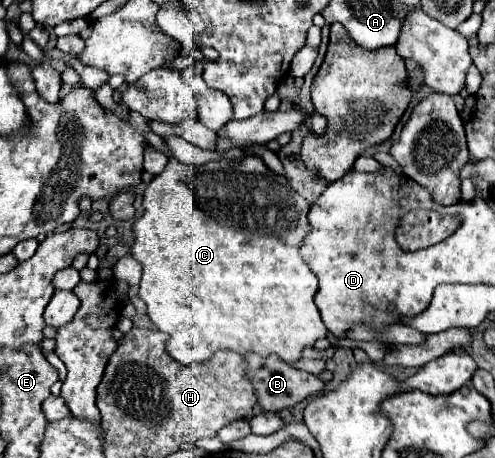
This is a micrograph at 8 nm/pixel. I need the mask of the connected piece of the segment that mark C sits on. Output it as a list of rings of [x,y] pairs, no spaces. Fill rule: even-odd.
[[[170,157],[166,169],[160,175],[156,175],[152,179],[152,183],[146,187],[144,215],[134,223],[134,243],[132,243],[130,255],[142,265],[142,283],[140,283],[138,298],[140,297],[139,299],[144,301],[142,310],[138,309],[133,320],[136,327],[154,329],[152,325],[154,323],[162,333],[166,333],[166,341],[168,340],[166,349],[172,355],[172,359],[180,361],[182,367],[194,365],[194,363],[204,363],[220,349],[238,351],[238,355],[248,355],[248,353],[278,355],[282,361],[300,359],[304,347],[312,347],[318,339],[326,337],[326,333],[328,333],[326,325],[320,319],[318,307],[314,305],[314,293],[316,293],[316,287],[318,287],[318,279],[310,273],[308,265],[300,257],[300,245],[302,245],[304,237],[310,233],[308,211],[310,211],[310,203],[306,199],[302,199],[282,175],[272,173],[262,163],[260,157],[244,157],[240,161],[230,161],[230,163],[228,161],[216,161],[216,163],[196,165],[196,167],[190,167],[190,165],[180,163],[180,161]]]

